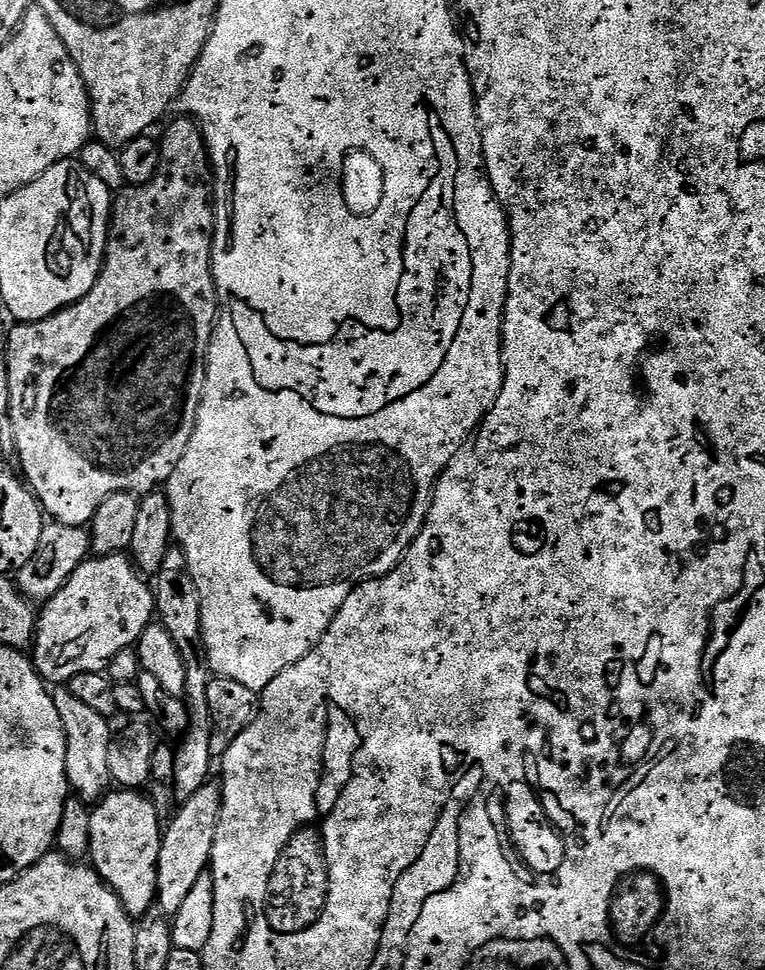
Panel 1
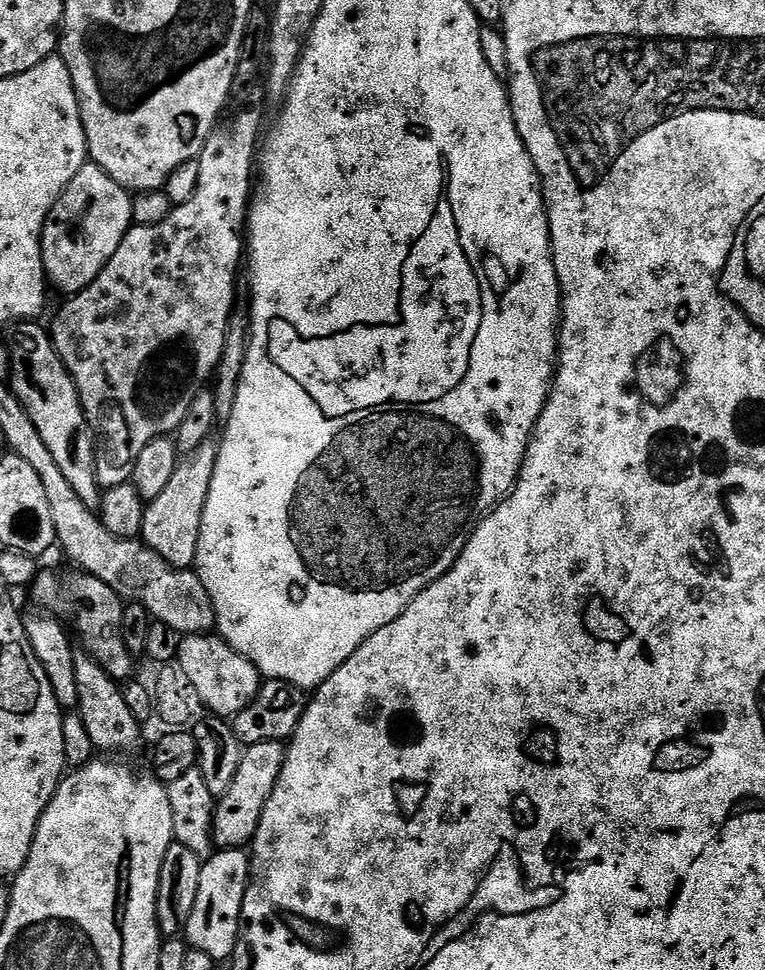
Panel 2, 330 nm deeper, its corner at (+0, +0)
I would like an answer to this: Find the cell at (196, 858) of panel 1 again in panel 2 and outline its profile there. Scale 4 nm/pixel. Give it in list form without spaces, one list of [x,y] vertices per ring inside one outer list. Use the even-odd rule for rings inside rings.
[[[279,740],[249,744],[244,748],[244,757],[240,760],[238,774],[234,774],[230,786],[214,804],[212,835],[217,845],[224,848],[244,848],[251,845],[258,830],[258,822],[262,818],[262,810],[284,765],[285,751],[285,745]]]

